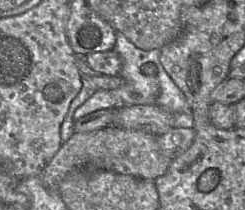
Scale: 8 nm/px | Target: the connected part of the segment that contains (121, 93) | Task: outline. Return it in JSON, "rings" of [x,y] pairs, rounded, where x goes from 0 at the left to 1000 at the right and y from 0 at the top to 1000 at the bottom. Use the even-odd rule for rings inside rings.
{"rings":[[[469,152],[473,214],[469,238],[494,276],[498,324],[486,348],[502,367],[510,395],[461,429],[445,429],[449,448],[473,486],[473,514],[539,500],[637,500],[657,519],[706,543],[776,538],[776,505],[747,438],[718,410],[710,386],[686,357],[653,295],[653,238],[580,238],[559,229],[531,200],[514,171],[486,152]],[[600,300],[624,300],[641,319],[633,362],[596,362],[580,348],[580,314]]]}

